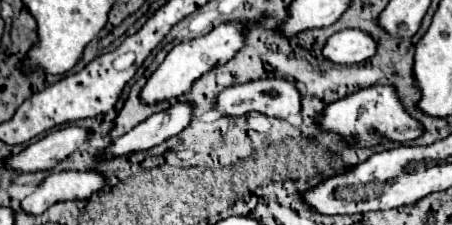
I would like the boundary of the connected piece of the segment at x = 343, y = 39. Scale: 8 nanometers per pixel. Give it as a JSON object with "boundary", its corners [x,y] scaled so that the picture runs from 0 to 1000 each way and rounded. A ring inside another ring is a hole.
{"boundary":[[[757,133],[743,142],[730,187],[721,187],[721,258],[730,258],[743,284],[796,284],[814,258],[823,258],[836,222],[836,178],[801,133]]]}

